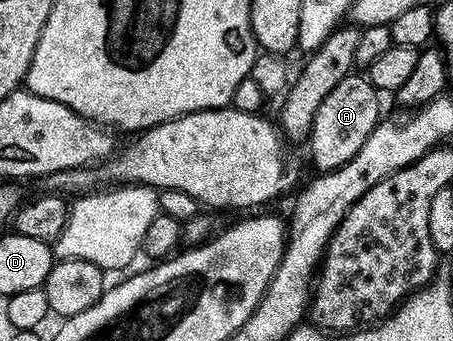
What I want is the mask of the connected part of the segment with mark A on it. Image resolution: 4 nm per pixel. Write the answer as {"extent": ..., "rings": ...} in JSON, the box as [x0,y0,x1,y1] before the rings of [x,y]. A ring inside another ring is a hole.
{"extent":[308,74,380,173],"rings":[[[362,74],[345,76],[340,82],[336,82],[336,86],[332,86],[328,98],[324,98],[320,110],[316,112],[308,137],[310,156],[319,173],[335,172],[337,168],[343,168],[349,160],[356,158],[360,146],[368,142],[372,130],[380,122],[378,97],[380,92]]]}

